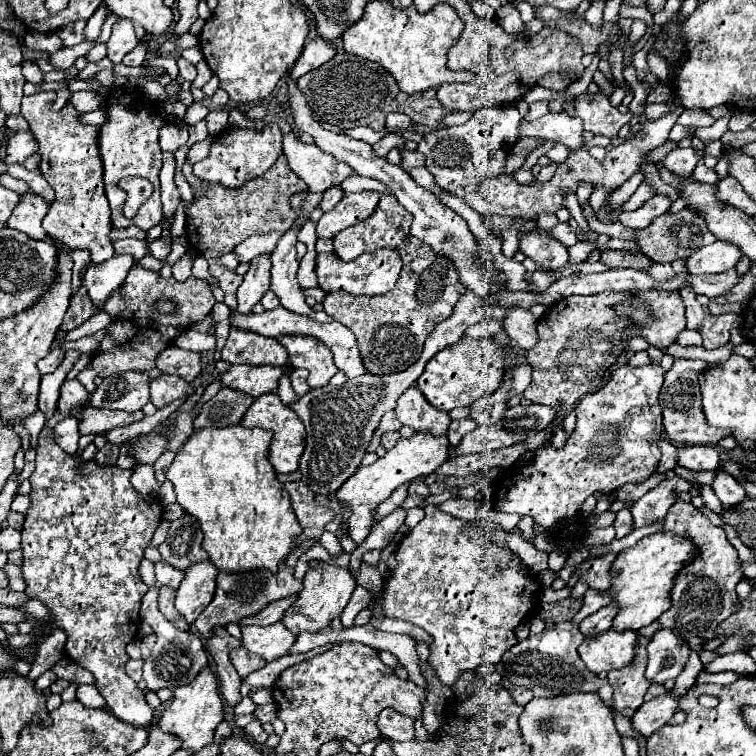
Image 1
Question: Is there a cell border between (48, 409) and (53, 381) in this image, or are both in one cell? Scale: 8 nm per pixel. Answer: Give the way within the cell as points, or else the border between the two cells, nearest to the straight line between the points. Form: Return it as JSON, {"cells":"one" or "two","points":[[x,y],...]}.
{"cells":"one","points":[[50,395]]}

